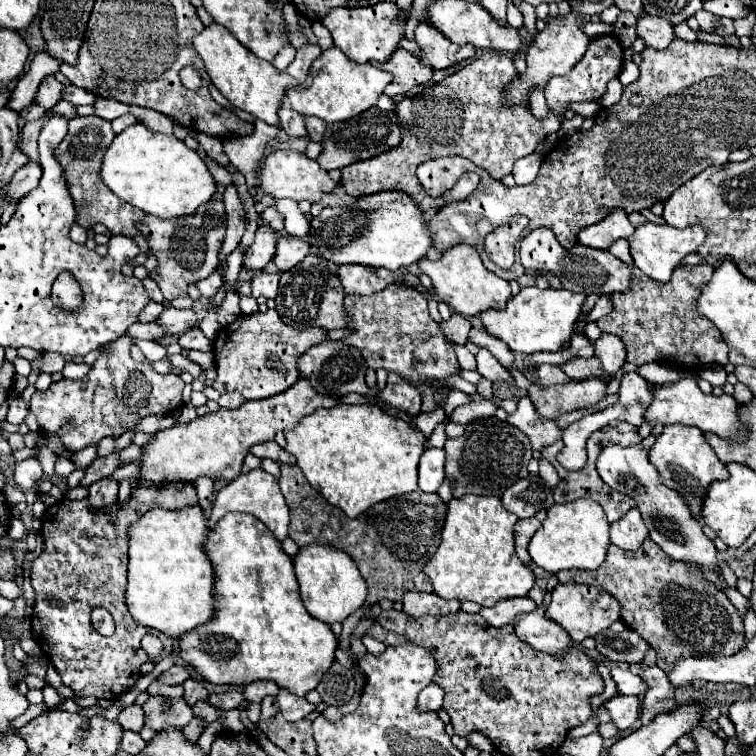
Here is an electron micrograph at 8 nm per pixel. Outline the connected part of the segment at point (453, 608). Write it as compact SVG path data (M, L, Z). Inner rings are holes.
M409 591L403 597L403 611L409 617L421 615L451 615L461 609L459 601L445 601L435 593L417 593Z

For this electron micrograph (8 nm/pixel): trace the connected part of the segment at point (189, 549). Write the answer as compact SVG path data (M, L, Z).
M199 505L179 511L153 509L129 527L125 605L137 623L179 639L213 617L215 573L203 551L207 533L209 529Z

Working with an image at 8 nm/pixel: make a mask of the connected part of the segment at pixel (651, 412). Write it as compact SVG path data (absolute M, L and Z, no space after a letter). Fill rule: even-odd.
M683 375L679 381L675 383L667 383L667 385L653 385L653 401L647 407L643 421L651 423L651 425L693 425L699 427L701 431L713 431L723 439L733 439L733 441L743 441L747 431L743 431L739 419L737 419L737 409L739 403L731 397L731 395L705 395L701 393L697 381L691 375Z

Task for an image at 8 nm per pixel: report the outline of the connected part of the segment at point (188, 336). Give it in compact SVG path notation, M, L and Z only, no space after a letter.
M193 327L189 331L185 331L181 337L179 337L179 345L183 349L193 349L193 351L213 351L213 341L209 341L201 329Z

